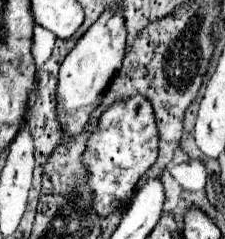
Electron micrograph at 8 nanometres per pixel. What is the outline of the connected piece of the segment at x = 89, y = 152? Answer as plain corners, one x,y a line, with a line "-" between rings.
132,95
128,99
118,99
116,103
112,103
100,115
98,125
92,129
92,135
88,137
88,143
86,143
86,151
82,155
82,163
88,173
86,185
90,187
94,195
92,209
98,211
100,217
108,217
116,209
120,209
120,205
126,205
134,197
134,187
140,181
142,173
146,173
156,163
156,157
158,157
158,131
154,123
154,111
148,99
144,99
142,95

